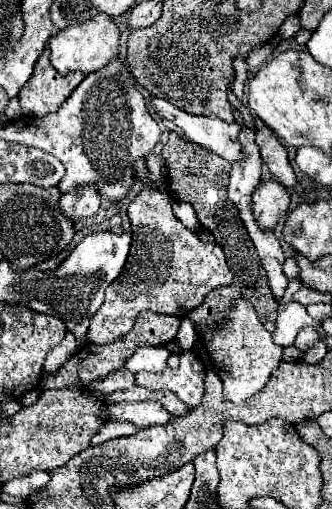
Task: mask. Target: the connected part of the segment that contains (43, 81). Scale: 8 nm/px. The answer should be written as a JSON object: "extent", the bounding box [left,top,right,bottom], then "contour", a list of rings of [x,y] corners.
{"extent":[19,49,83,117],"contour":[[[49,49],[39,57],[35,71],[29,83],[21,89],[19,103],[25,115],[43,117],[55,113],[61,103],[75,91],[75,87],[83,81],[83,73],[76,71],[69,75],[59,75],[49,61]]]}

